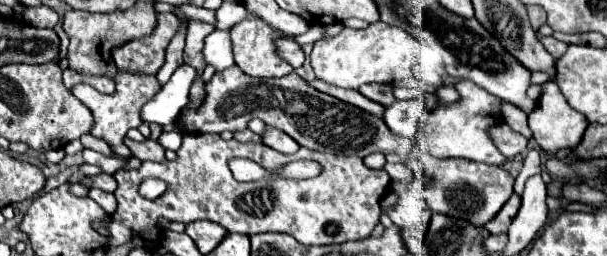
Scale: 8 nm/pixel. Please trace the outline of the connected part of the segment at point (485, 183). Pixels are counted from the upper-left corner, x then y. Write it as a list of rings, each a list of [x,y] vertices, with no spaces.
[[[423,154],[421,162],[425,172],[435,178],[435,186],[429,188],[429,208],[455,218],[467,218],[475,226],[485,226],[513,194],[513,176],[501,166],[479,164],[465,158],[435,158],[429,154]]]

